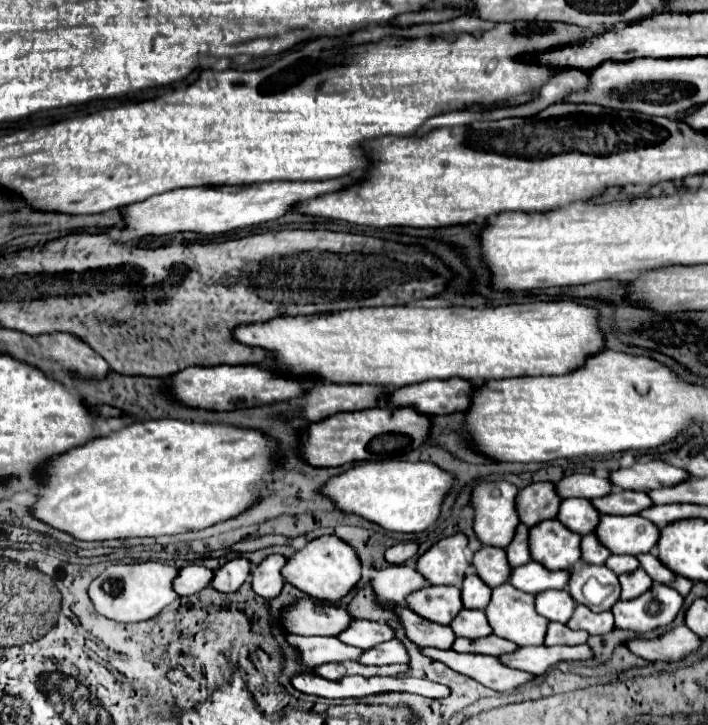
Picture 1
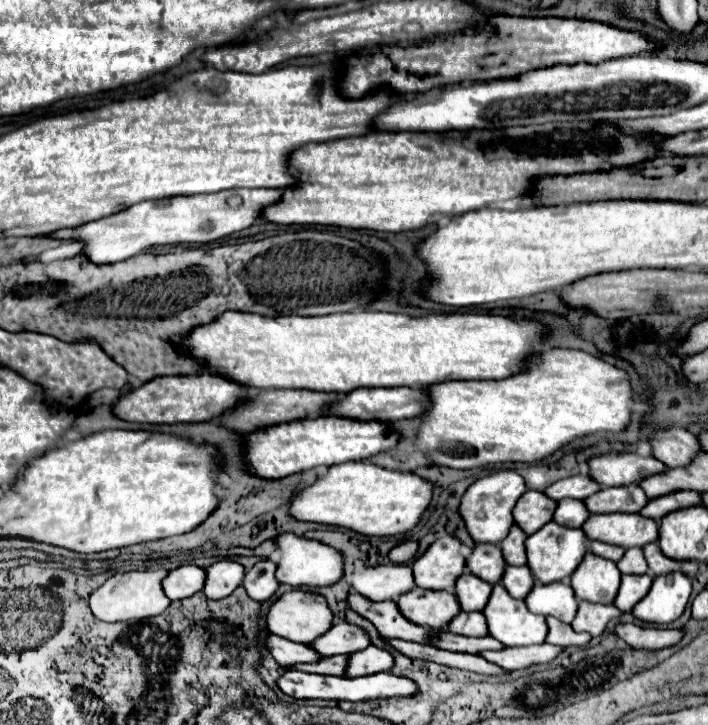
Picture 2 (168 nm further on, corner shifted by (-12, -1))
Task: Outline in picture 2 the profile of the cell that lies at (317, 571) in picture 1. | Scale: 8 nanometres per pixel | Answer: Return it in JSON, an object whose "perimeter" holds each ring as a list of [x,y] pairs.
{"perimeter":[[[280,534],[276,538],[276,542],[280,548],[276,578],[282,584],[290,584],[294,588],[300,588],[300,586],[320,588],[320,586],[332,586],[332,584],[342,580],[342,576],[344,576],[344,554],[340,550],[330,548],[328,544],[322,544],[318,540],[300,538],[296,534]]]}

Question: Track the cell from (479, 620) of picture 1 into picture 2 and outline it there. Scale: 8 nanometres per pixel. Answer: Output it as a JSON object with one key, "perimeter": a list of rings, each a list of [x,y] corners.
{"perimeter":[[[460,612],[450,624],[450,632],[456,632],[460,636],[488,636],[488,624],[486,616],[482,612]]]}

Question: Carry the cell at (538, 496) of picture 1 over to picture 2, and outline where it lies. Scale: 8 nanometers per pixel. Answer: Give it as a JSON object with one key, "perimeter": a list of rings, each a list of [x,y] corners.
{"perimeter":[[[528,490],[524,492],[524,496],[520,496],[514,508],[514,520],[530,536],[552,520],[556,508],[558,508],[558,502],[548,498],[544,492]]]}

